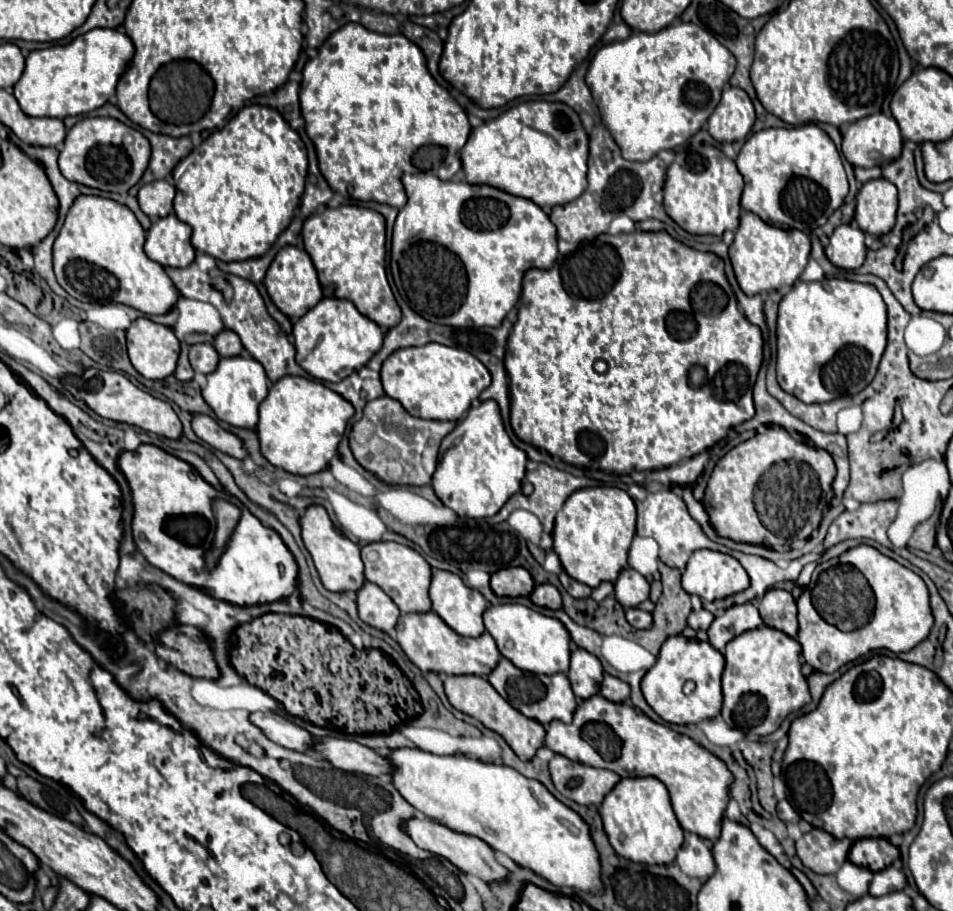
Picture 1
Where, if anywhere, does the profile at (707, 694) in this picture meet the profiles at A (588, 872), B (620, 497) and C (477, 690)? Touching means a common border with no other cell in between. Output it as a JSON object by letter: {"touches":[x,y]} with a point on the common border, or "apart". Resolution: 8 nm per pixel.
{"A":"apart","B":"apart","C":"apart"}

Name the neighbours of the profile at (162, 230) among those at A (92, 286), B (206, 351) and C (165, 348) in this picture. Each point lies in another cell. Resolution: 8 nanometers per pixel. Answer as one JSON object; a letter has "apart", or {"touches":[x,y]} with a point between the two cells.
{"A":{"touches":[148,255]},"B":"apart","C":"apart"}

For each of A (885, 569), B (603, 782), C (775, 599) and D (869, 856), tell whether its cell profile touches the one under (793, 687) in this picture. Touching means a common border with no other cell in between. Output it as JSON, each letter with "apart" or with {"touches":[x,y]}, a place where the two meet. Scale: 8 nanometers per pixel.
{"A":{"touches":[800,647]},"B":"apart","C":{"touches":[779,629]},"D":"apart"}

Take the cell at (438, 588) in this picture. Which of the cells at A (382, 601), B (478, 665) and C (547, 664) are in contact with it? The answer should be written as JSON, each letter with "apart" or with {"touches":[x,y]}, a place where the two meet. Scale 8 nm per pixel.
{"A":"apart","B":{"touches":[454,629]},"C":{"touches":[482,618]}}

